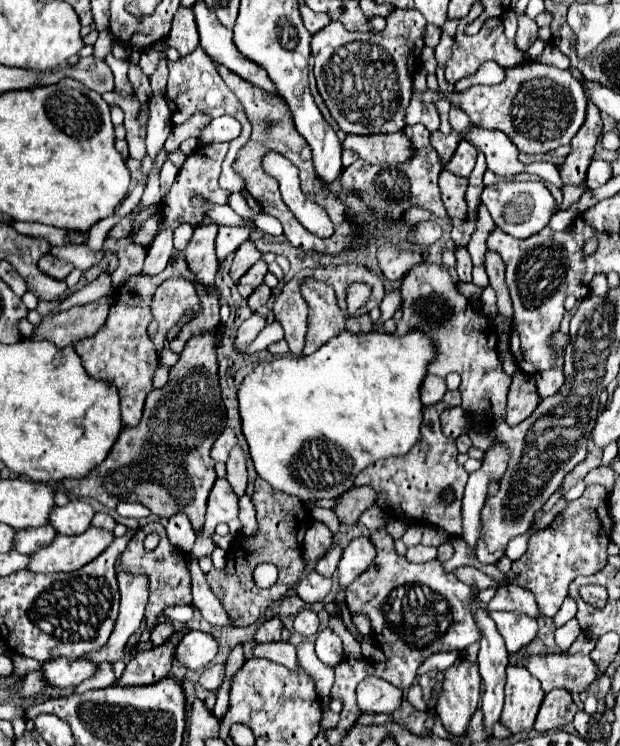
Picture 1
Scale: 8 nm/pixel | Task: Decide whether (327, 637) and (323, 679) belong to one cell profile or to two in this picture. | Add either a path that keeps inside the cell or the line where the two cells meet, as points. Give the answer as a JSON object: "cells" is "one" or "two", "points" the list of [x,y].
{"cells":"two","points":[[315,643],[315,651],[318,655],[318,658],[320,658],[322,662],[328,664],[328,666],[332,666],[332,668],[334,668]]}

